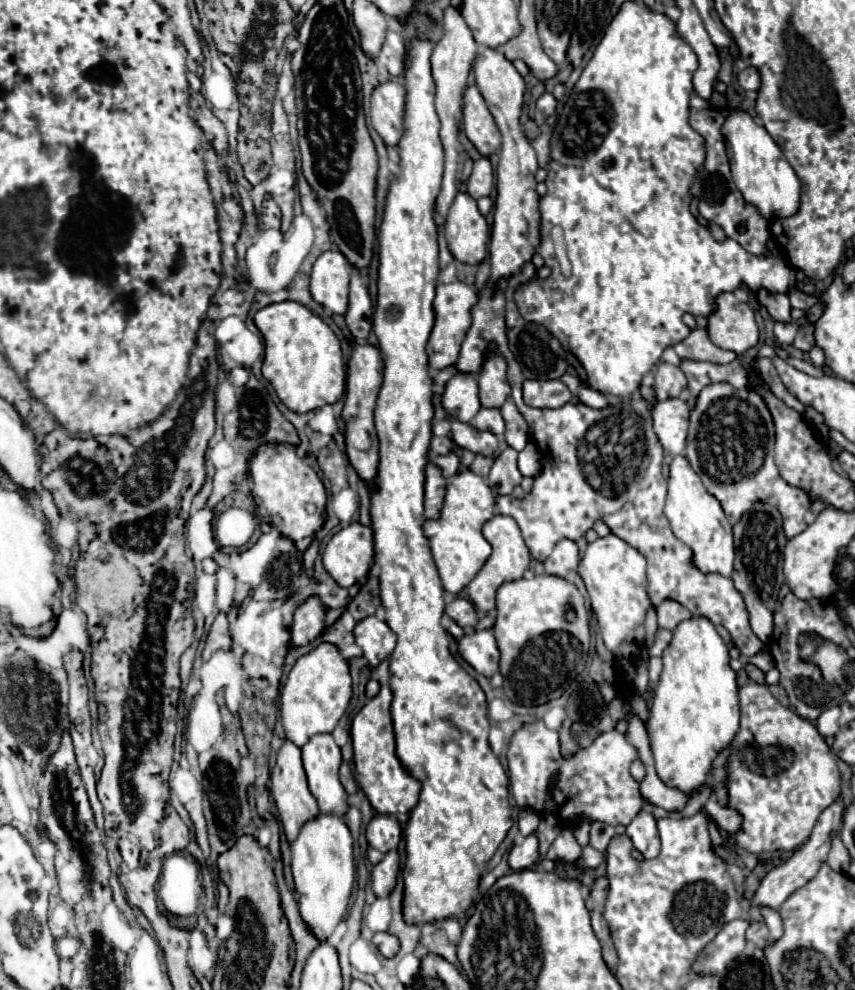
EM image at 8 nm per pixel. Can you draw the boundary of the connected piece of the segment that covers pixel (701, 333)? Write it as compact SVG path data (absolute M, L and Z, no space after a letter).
M693 328L691 334L683 342L675 344L673 348L679 354L679 358L707 360L707 362L715 362L715 364L729 364L737 356L735 352L727 352L727 350L711 344L705 328Z

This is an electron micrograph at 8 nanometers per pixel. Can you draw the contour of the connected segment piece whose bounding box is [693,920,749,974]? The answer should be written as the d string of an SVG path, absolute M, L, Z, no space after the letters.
M733 920L723 926L715 940L699 954L693 968L699 974L723 974L725 966L743 952L747 940L745 930L749 928L747 920Z

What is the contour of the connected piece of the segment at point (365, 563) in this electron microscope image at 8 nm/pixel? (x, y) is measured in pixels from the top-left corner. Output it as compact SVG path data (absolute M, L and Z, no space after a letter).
M353 522L339 530L323 550L323 566L339 586L353 586L369 572L373 558L373 530Z

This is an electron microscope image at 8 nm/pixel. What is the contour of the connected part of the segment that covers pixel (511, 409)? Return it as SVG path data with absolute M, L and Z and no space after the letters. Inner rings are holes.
M511 396L507 398L507 402L503 404L501 408L501 414L503 414L503 420L505 420L505 442L521 452L529 440L529 428L527 428L527 422L525 418L519 414L519 410L515 408L515 402L511 400Z

